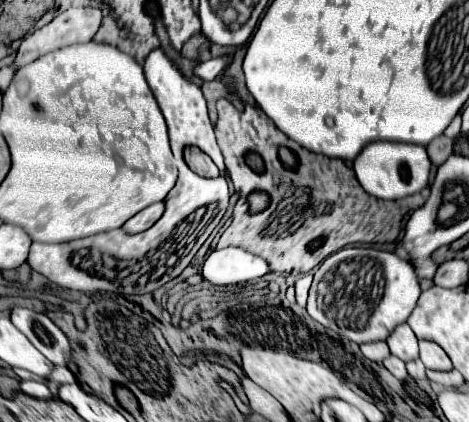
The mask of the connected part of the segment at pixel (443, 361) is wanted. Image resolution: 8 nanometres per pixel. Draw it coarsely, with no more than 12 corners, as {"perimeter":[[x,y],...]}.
{"perimeter":[[420,340],[420,360],[430,370],[452,370],[438,344]]}

